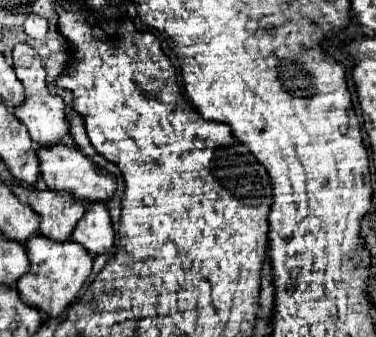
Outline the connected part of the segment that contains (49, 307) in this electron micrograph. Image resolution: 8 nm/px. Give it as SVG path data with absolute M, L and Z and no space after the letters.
M35 234L27 242L29 244L25 244L25 248L31 266L29 272L17 282L17 292L21 300L25 300L25 304L39 308L49 318L59 318L75 300L81 286L87 282L93 258L89 256L89 252L85 252L85 248L81 248L81 244L73 240L53 242L41 234Z

